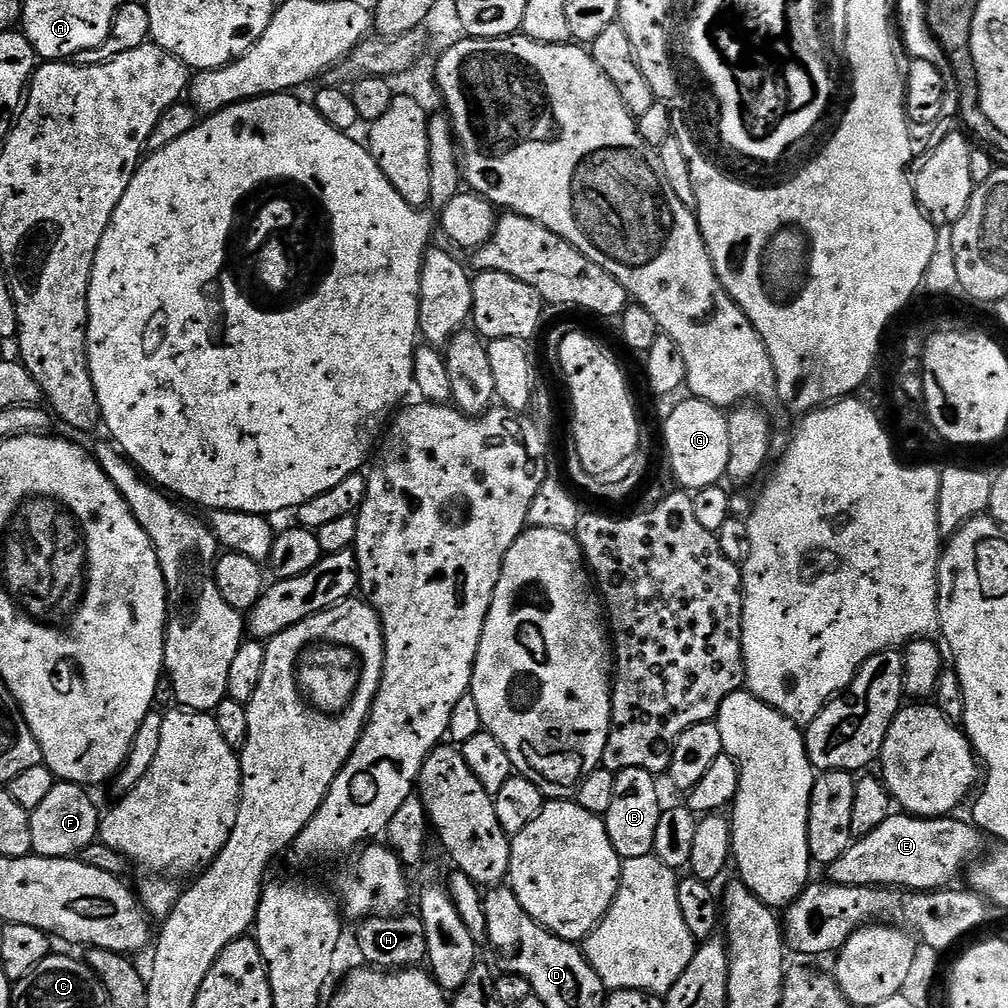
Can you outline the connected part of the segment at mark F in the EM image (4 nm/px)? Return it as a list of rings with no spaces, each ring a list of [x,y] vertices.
[[[57,782],[54,790],[30,813],[30,838],[32,852],[37,856],[62,858],[75,857],[83,848],[90,846],[100,835],[102,812],[96,809],[87,787],[82,784]]]

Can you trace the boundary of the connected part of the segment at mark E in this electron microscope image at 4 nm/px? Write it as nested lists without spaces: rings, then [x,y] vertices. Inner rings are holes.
[[[911,814],[890,815],[886,818],[886,822],[882,822],[882,826],[870,830],[870,834],[853,839],[851,846],[846,850],[846,854],[842,854],[842,858],[838,858],[838,862],[827,865],[827,879],[831,883],[842,886],[866,886],[867,888],[883,886],[914,892],[935,892],[947,889],[951,885],[948,883],[960,871],[963,873],[981,855],[982,833],[980,829],[967,819],[964,819],[965,821],[952,819],[956,818],[951,815],[939,818],[925,818]]]

